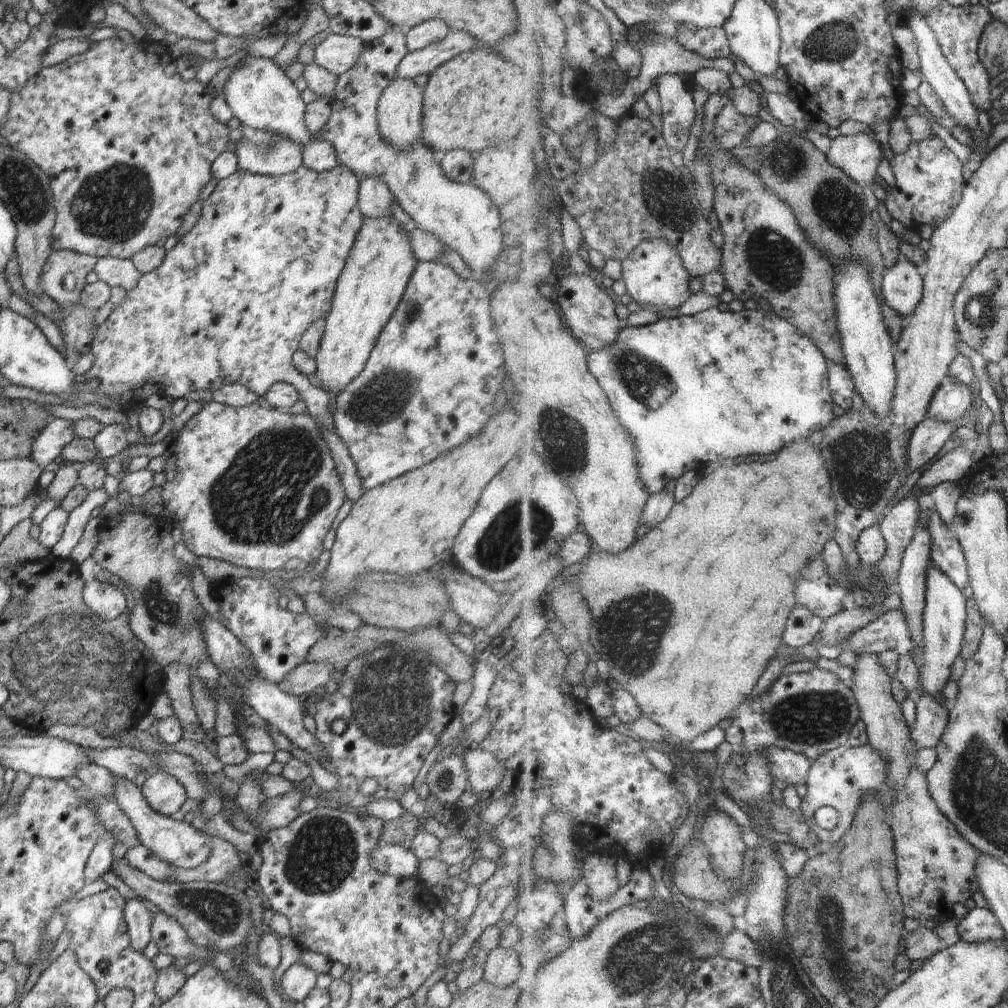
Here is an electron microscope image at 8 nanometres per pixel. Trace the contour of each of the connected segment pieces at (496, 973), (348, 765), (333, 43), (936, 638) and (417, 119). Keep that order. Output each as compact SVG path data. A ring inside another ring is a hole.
M496 947L489 951L483 965L483 979L494 986L518 984L521 966L516 949Z
M398 645L381 646L371 653L360 654L342 666L338 677L338 688L333 693L324 693L322 699L310 695L303 700L306 714L312 716L316 723L315 737L323 744L326 758L336 768L333 776L339 778L339 786L334 791L324 792L323 802L335 807L349 804L362 810L366 802L380 799L398 801L412 788L426 756L435 747L440 733L455 718L457 702L455 701L456 684L426 651L416 647ZM334 720L344 720L346 730L342 734L332 731ZM366 776L374 776L379 787L373 795L365 796L359 786Z
M331 33L316 45L313 61L339 77L359 60L363 43L359 38Z
M934 560L927 570L927 614L925 615L925 633L927 638L927 665L923 670L922 684L928 693L943 692L952 678L952 666L956 658L963 653L967 636L969 617L968 599L962 589L952 580L942 567Z
M394 76L377 102L377 123L380 136L397 149L408 150L413 144L422 142L423 89L412 79Z

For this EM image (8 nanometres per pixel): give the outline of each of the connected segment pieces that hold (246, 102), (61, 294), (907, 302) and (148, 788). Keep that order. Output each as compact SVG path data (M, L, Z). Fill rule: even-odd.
M244 52L236 56L232 67L234 70L224 84L222 95L233 116L242 125L284 135L297 142L301 148L307 142L320 137L313 135L306 126L304 113L307 104L302 100L301 92L272 59L255 57Z
M70 249L53 250L40 269L40 286L45 297L52 299L62 307L79 302L79 294L86 283L86 275L93 270L97 257L83 255ZM74 274L75 289L64 289L64 276Z
M902 256L902 260L888 268L882 292L896 310L910 318L924 300L925 277L918 265Z
M166 772L150 775L139 789L142 791L146 802L157 813L167 817L178 812L187 799L184 786Z

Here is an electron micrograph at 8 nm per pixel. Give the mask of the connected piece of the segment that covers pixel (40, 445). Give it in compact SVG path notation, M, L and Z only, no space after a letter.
M53 419L32 445L30 458L36 461L43 470L51 462L60 461L64 445L72 442L75 437L74 423L66 419Z

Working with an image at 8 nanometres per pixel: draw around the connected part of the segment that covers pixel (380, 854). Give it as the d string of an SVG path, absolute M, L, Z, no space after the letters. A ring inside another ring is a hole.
M378 842L369 855L371 865L381 873L401 879L418 878L420 860L407 845Z

